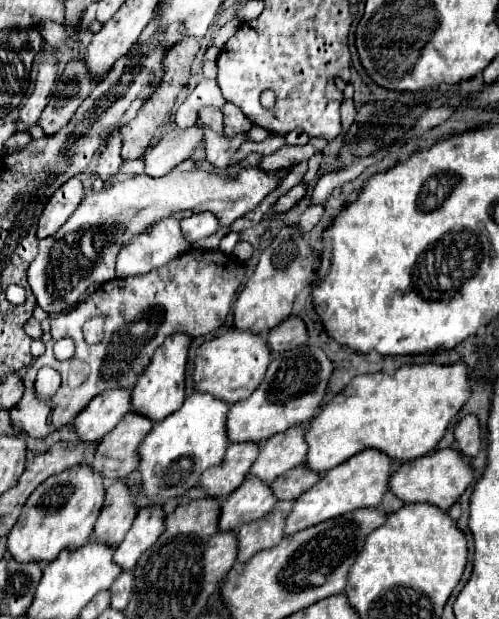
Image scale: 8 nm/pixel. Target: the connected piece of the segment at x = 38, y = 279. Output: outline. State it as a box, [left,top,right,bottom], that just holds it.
[27,168,291,314]

